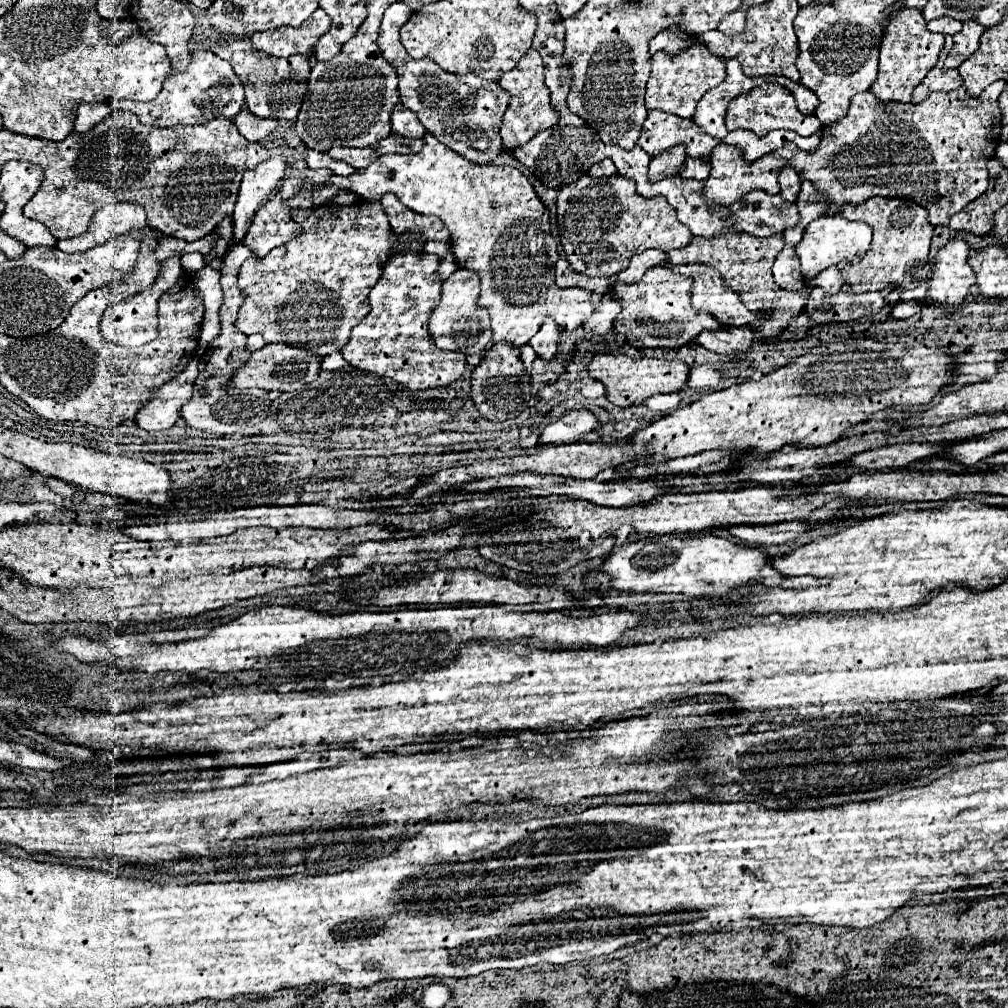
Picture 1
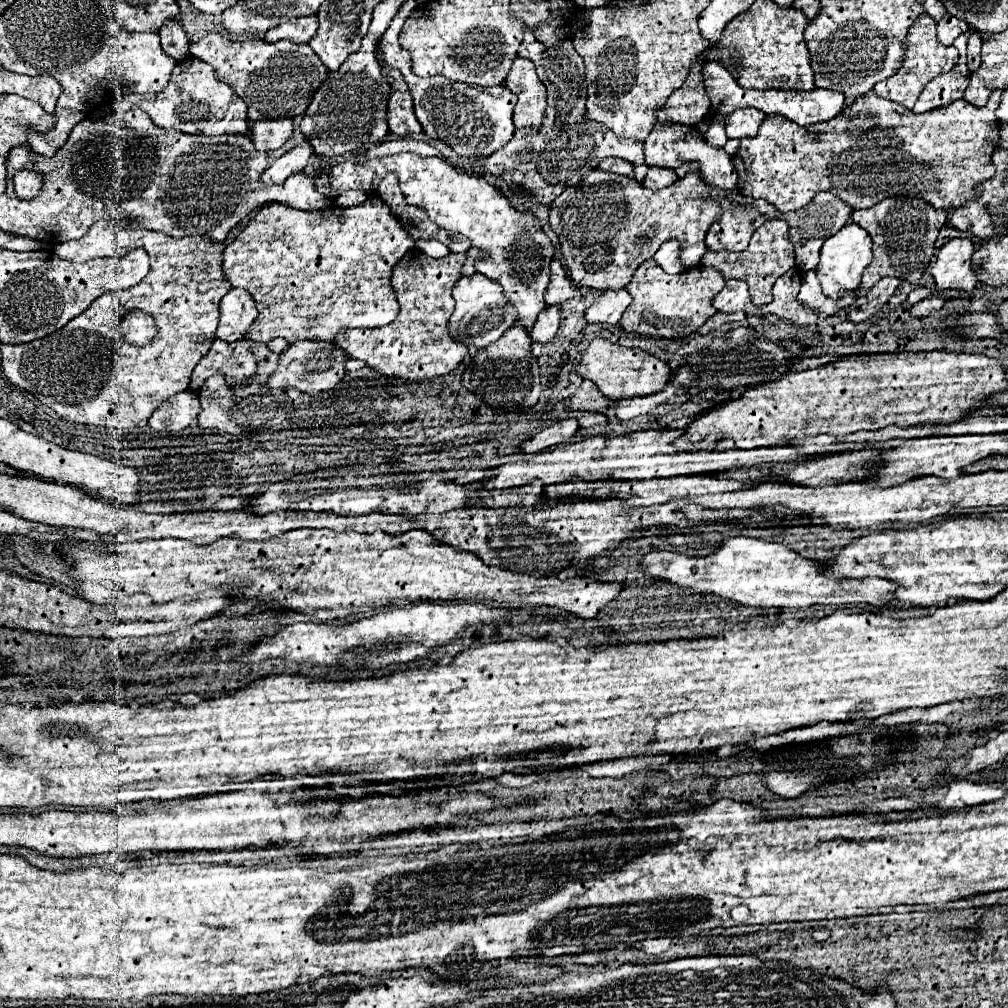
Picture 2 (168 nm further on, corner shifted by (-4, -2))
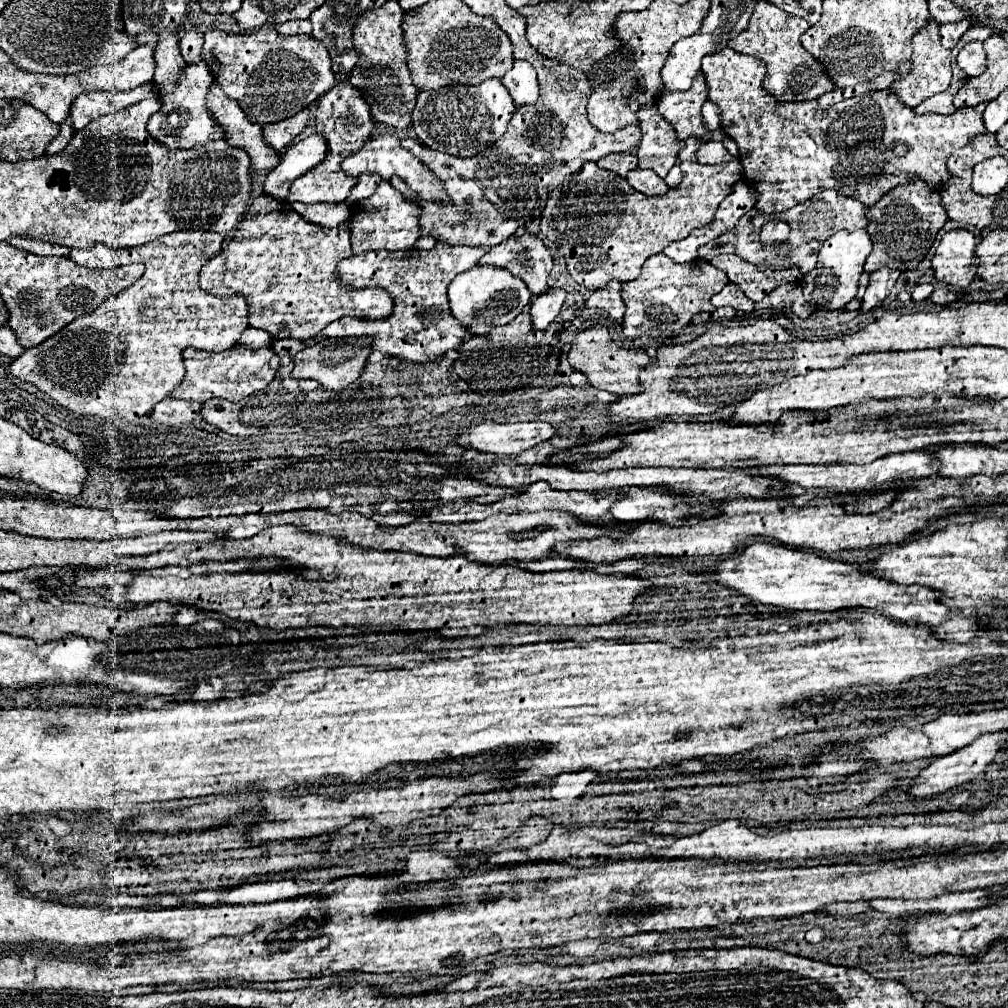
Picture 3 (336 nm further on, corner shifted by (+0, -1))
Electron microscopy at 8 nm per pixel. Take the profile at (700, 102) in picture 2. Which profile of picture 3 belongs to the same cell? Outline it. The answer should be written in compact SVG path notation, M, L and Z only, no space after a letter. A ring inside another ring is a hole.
M698 73L698 79L688 91L664 93L658 99L660 115L676 129L678 139L686 141L696 137L700 141L722 141L724 131L708 131L702 121L702 105L708 99L708 85L704 73Z

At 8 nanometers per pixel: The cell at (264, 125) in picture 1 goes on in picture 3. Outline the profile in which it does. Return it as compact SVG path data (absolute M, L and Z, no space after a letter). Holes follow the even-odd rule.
M308 109L296 113L294 117L290 117L286 121L266 125L264 137L266 137L270 147L274 147L276 151L282 151L306 129L306 125L308 125Z

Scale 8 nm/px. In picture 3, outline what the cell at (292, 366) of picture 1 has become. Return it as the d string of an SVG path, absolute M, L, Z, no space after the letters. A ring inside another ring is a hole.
M336 337L318 341L304 351L298 353L298 361L294 365L292 377L296 379L314 379L324 389L346 389L348 385L356 383L358 377L364 373L366 359L372 353L372 339L370 337Z

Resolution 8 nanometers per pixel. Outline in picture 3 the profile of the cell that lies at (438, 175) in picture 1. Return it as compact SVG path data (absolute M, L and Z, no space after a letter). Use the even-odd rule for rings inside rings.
M382 131L380 135L368 139L366 145L364 145L358 153L346 157L344 163L342 163L342 169L344 169L348 175L352 175L352 177L358 177L358 175L362 175L362 173L380 173L382 179L386 179L386 181L392 177L392 173L396 173L396 175L400 175L400 177L406 181L406 185L408 185L412 191L416 191L416 193L420 195L420 199L446 201L444 185L438 183L436 175L430 173L418 159L414 159L414 155L412 155L410 151L402 149L400 139L398 139L396 135L386 133L386 131Z

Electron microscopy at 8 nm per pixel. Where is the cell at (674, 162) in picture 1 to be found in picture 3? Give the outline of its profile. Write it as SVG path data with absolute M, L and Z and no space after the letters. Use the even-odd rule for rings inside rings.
M634 169L630 171L630 175L626 177L632 187L648 197L656 197L656 195L664 195L668 191L668 185L664 183L664 179L660 179L658 175L654 175L654 171L648 169Z

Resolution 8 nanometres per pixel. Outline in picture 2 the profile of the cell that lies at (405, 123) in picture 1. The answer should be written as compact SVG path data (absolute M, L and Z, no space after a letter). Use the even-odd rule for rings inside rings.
M382 64L382 74L390 80L392 92L388 102L388 128L398 138L416 138L422 134L422 126L416 120L412 108L412 96L402 74L396 68L388 68Z

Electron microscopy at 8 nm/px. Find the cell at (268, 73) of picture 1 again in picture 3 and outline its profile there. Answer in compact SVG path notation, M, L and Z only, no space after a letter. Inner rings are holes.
M262 27L256 33L208 31L202 59L210 65L216 83L224 93L238 101L250 121L258 125L288 119L336 85L330 69L330 55L312 35L284 37L276 29Z

